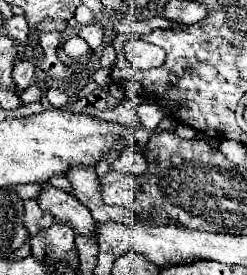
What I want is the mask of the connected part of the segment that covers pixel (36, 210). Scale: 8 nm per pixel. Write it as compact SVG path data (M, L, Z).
M30 198L30 200L24 200L24 226L28 228L30 236L34 236L40 228L48 228L56 222L56 216L50 214L50 212L44 212L40 206L38 206L38 200L36 198Z

